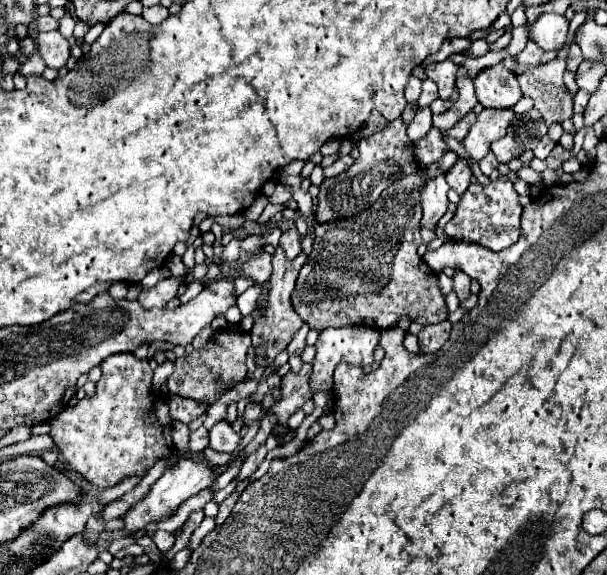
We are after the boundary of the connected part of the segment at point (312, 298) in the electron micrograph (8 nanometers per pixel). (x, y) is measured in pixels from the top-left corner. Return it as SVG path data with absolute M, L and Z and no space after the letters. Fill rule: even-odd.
M420 172L412 176L404 176L380 194L378 202L356 214L352 218L342 218L328 224L316 224L316 238L312 246L312 254L306 260L306 266L300 270L296 290L292 294L294 310L302 320L308 320L310 328L322 332L330 326L350 326L364 324L378 330L390 328L402 314L414 318L414 322L428 326L448 318L444 296L440 294L438 276L430 270L424 260L416 254L416 248L422 244L420 238L420 188L424 186L424 178Z

